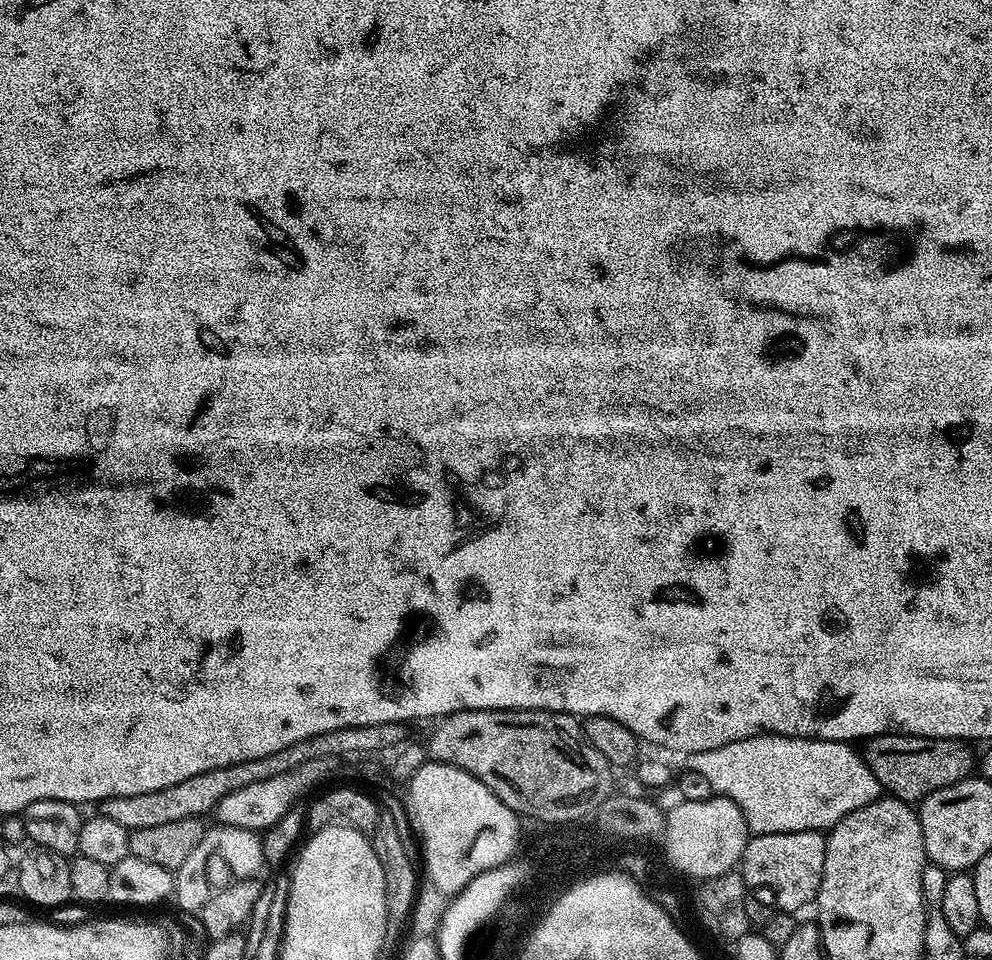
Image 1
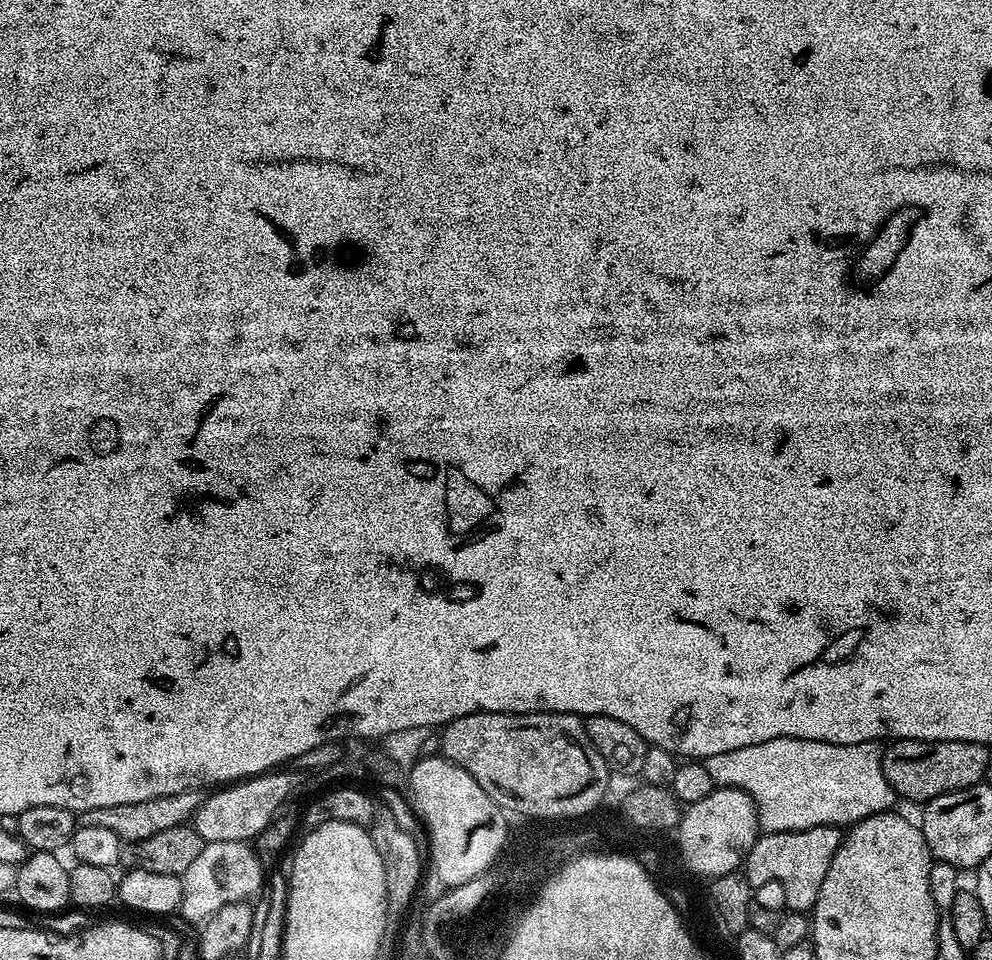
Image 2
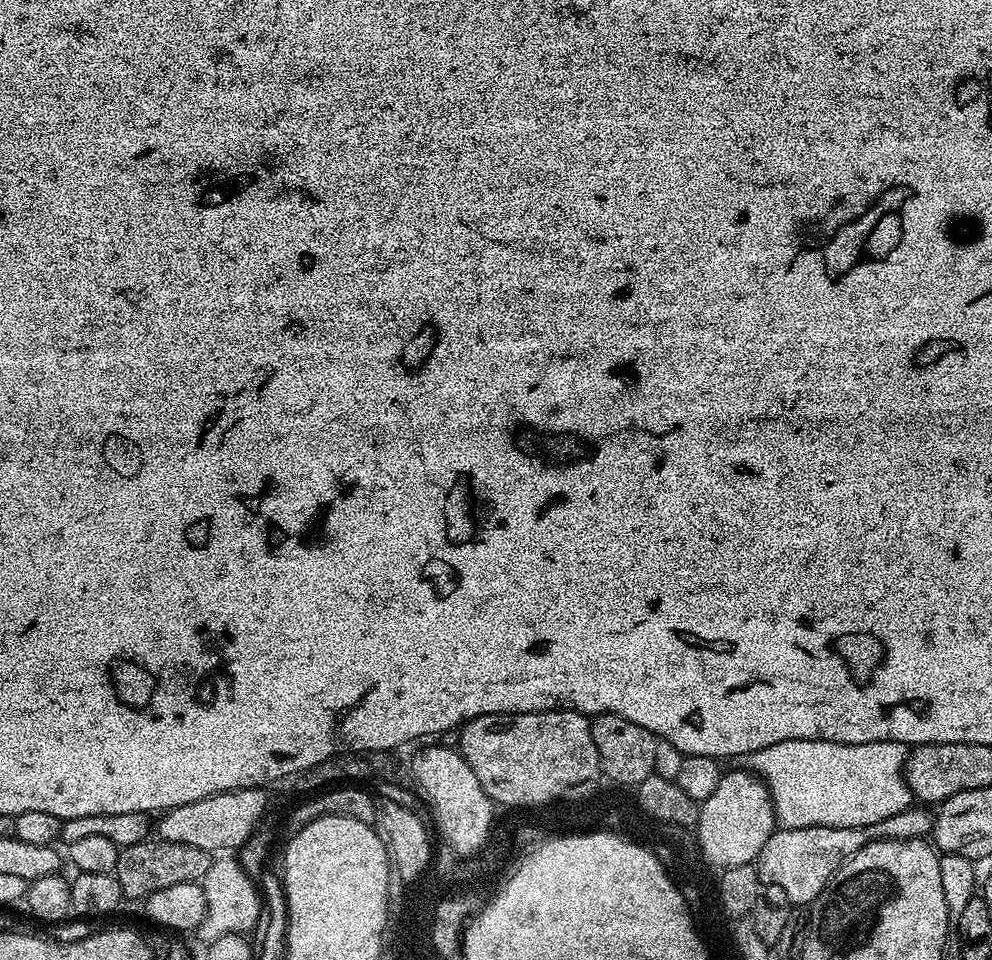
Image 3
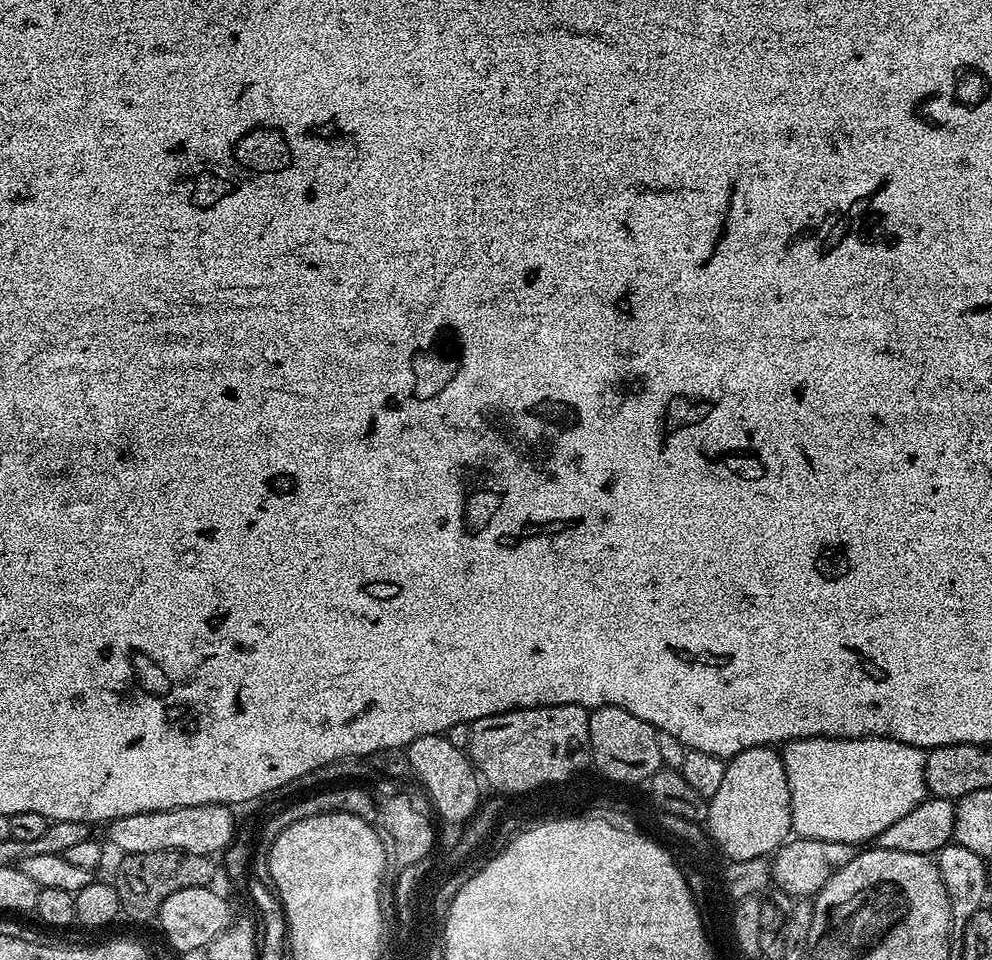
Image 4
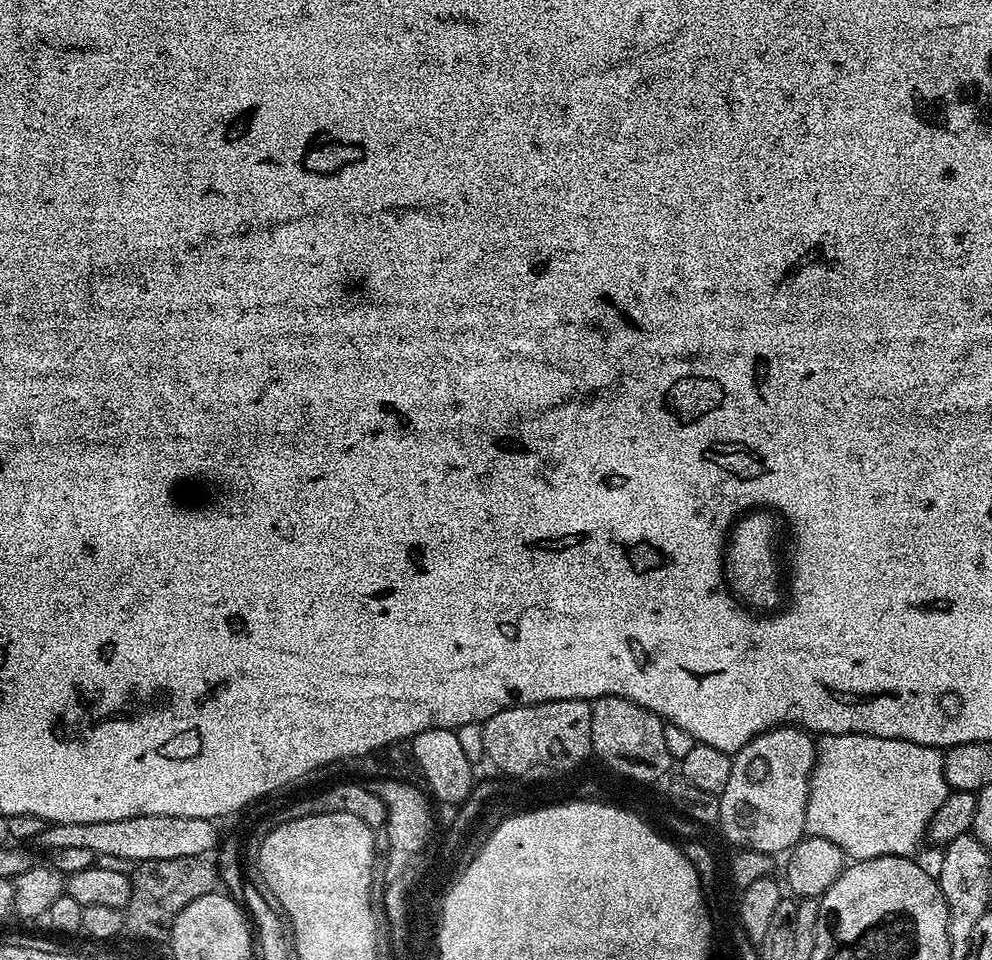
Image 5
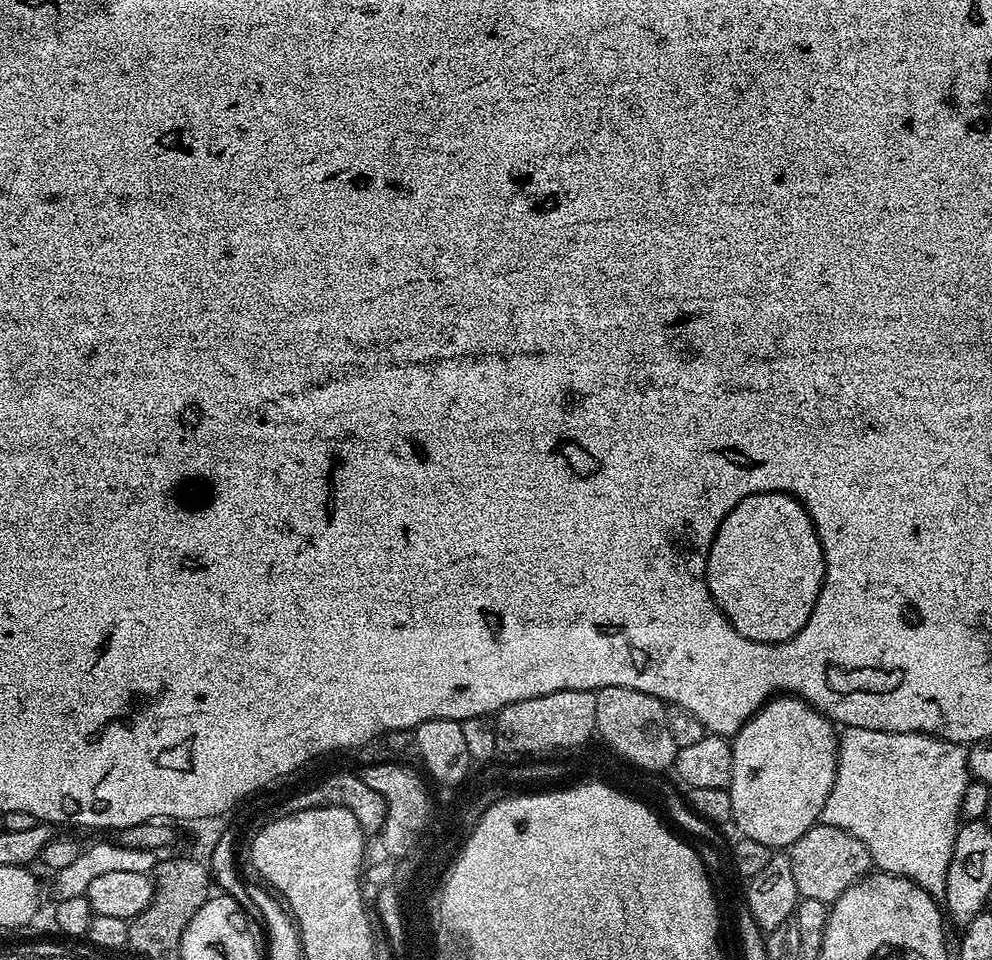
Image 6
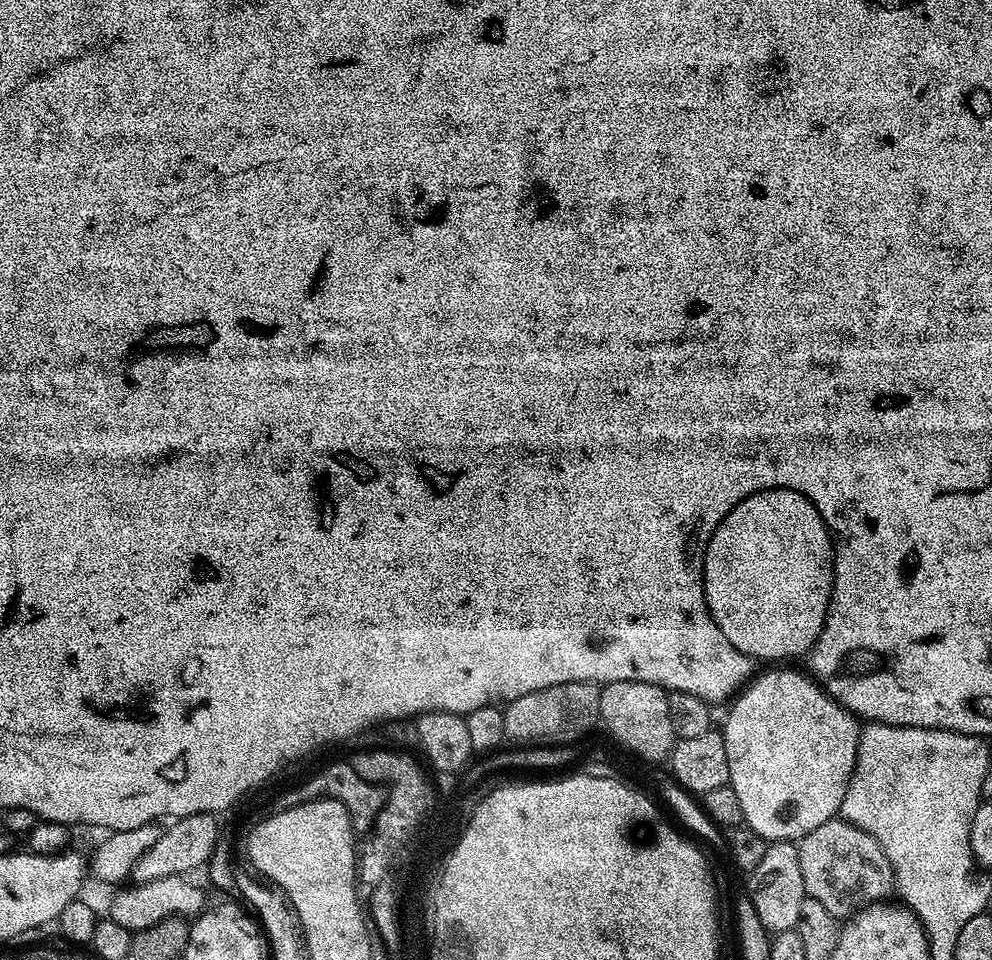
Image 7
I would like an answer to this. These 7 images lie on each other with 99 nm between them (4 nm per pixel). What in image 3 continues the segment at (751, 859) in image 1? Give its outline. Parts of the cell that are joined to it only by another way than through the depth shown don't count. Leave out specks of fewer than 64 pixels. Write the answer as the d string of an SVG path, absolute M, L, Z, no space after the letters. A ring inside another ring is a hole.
M910 806L865 828L781 827L772 833L756 857L756 873L760 876L761 885L773 884L789 905L808 906L822 894L824 887L832 880L832 875L862 846L875 840L919 840L927 837L932 831L933 819L933 813L927 807Z

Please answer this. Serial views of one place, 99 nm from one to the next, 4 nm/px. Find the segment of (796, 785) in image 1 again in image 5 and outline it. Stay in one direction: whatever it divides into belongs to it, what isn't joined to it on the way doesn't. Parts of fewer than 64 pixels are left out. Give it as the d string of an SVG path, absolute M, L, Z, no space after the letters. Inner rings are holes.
M862 734L820 736L806 802L804 830L808 836L829 839L853 861L883 856L912 858L917 855L916 847L925 843L928 824L948 800L949 791L944 777L944 752L939 748Z

